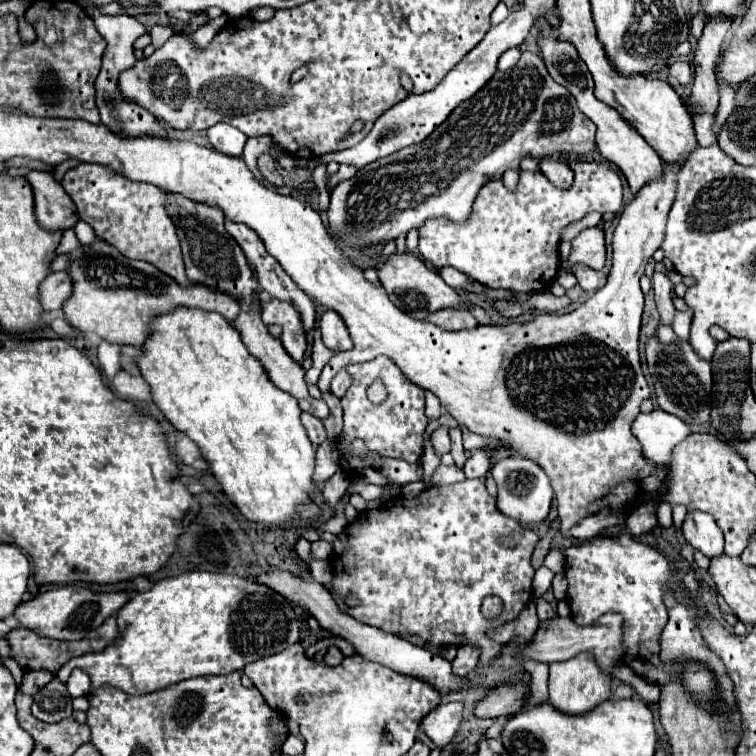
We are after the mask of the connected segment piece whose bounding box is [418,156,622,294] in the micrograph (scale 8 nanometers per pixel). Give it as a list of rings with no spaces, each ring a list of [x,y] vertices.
[[[569,156],[567,165],[574,172],[574,182],[570,188],[556,188],[542,172],[520,172],[520,182],[516,190],[508,190],[502,180],[488,180],[480,188],[470,218],[462,224],[456,224],[448,218],[432,218],[420,226],[420,254],[424,256],[426,266],[438,270],[442,266],[454,266],[466,276],[474,278],[486,288],[504,288],[518,294],[542,292],[554,282],[560,268],[560,234],[572,222],[582,220],[588,212],[618,212],[622,206],[622,180],[618,172],[608,162],[586,162],[576,156]]]

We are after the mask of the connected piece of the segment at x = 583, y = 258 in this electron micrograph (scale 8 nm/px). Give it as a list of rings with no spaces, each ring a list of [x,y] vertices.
[[[586,228],[572,240],[572,254],[568,260],[562,262],[560,270],[570,270],[572,264],[586,264],[594,270],[602,270],[606,262],[606,244],[604,244],[604,230],[600,228]]]

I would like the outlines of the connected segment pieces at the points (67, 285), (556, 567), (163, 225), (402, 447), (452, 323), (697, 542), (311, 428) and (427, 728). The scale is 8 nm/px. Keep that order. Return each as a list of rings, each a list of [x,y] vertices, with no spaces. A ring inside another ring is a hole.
[[[52,272],[46,276],[46,280],[40,284],[40,306],[44,312],[52,312],[62,308],[64,300],[72,294],[72,282],[68,280],[66,272]]]
[[[552,548],[550,554],[548,554],[546,560],[544,560],[544,566],[550,568],[552,572],[562,572],[562,566],[564,566],[564,554],[562,554],[558,548]]]
[[[80,164],[68,170],[62,178],[62,186],[74,200],[80,220],[90,224],[98,238],[106,240],[108,244],[118,248],[120,254],[132,260],[156,264],[156,268],[172,276],[180,286],[196,284],[188,282],[188,276],[184,272],[180,242],[176,228],[164,208],[164,192],[160,188],[146,182],[132,182],[112,168],[100,164]]]
[[[376,356],[374,360],[362,362],[362,364],[348,364],[346,370],[352,376],[352,386],[340,400],[342,408],[344,408],[344,430],[342,430],[340,440],[336,442],[336,448],[342,452],[340,468],[346,474],[350,474],[350,460],[360,460],[362,466],[376,468],[372,458],[344,454],[350,450],[350,444],[356,438],[360,438],[366,444],[366,452],[372,452],[380,458],[400,458],[410,464],[420,462],[420,456],[424,452],[424,434],[426,434],[426,426],[428,426],[428,418],[424,416],[424,398],[426,398],[424,390],[420,386],[414,386],[412,382],[408,382],[404,378],[404,374],[400,372],[400,368],[388,356]],[[376,378],[382,378],[384,386],[388,388],[388,398],[380,406],[372,404],[366,398],[366,390]]]
[[[442,308],[438,312],[434,312],[432,316],[428,316],[428,322],[446,328],[446,330],[462,330],[462,328],[474,328],[478,326],[476,318],[466,310],[460,308]]]
[[[688,510],[682,524],[684,538],[706,556],[720,556],[724,552],[724,536],[712,516],[700,510]]]
[[[302,412],[302,426],[306,428],[306,434],[308,434],[308,438],[310,438],[310,442],[314,444],[314,446],[320,446],[328,436],[326,436],[326,430],[324,430],[324,424],[322,424],[322,420],[320,418],[316,418],[316,416],[312,416],[310,412]]]
[[[450,702],[444,706],[436,706],[432,712],[428,712],[424,722],[420,722],[420,728],[436,746],[444,748],[454,738],[460,722],[462,722],[462,704]]]

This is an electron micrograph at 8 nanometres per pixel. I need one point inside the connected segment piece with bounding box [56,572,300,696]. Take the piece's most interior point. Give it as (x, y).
(199, 624)

